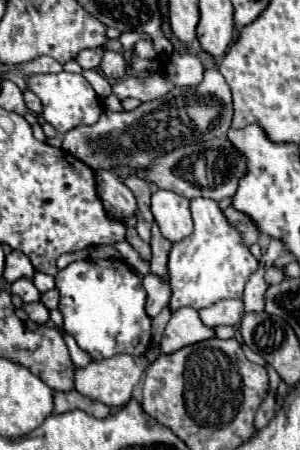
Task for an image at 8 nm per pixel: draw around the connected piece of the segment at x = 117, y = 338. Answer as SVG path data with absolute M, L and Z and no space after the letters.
M77 260L55 276L55 288L59 290L59 310L65 320L65 334L71 334L77 344L91 354L93 360L113 358L117 354L141 356L151 342L151 318L145 314L145 290L141 278L131 272L123 260Z

